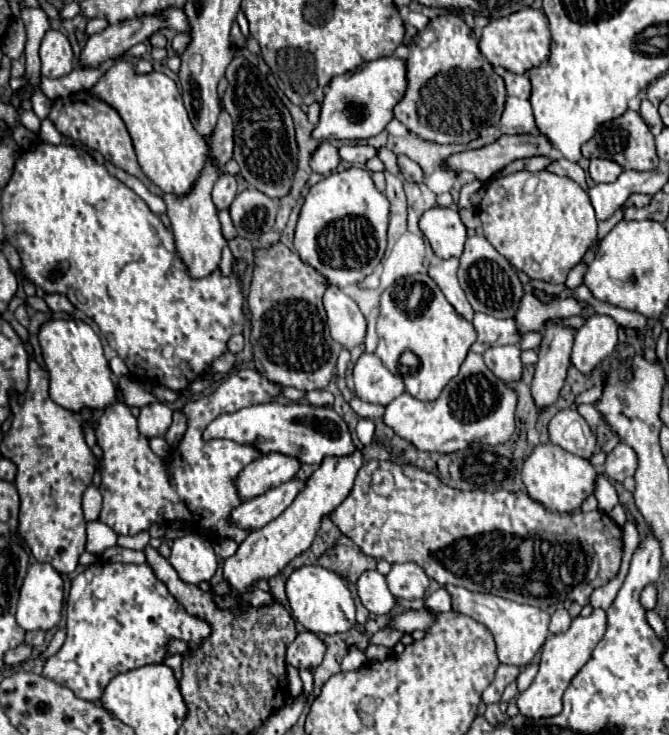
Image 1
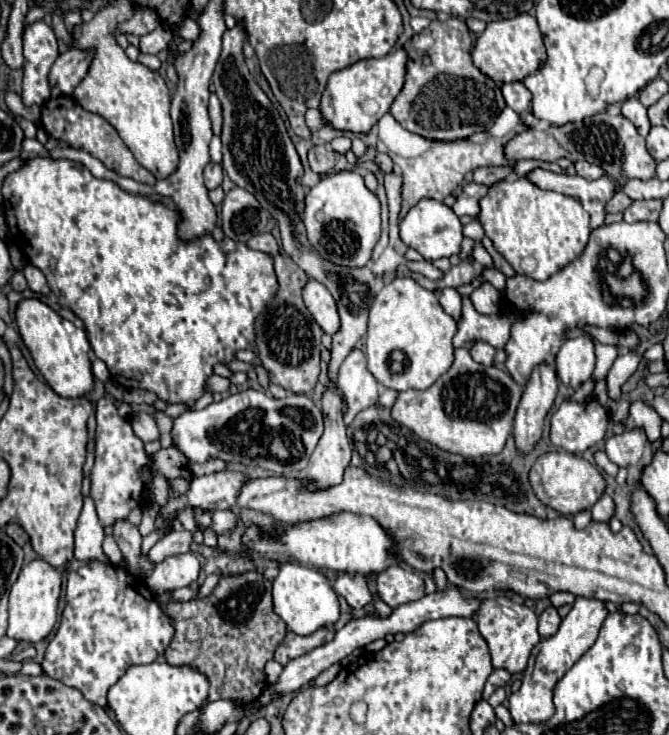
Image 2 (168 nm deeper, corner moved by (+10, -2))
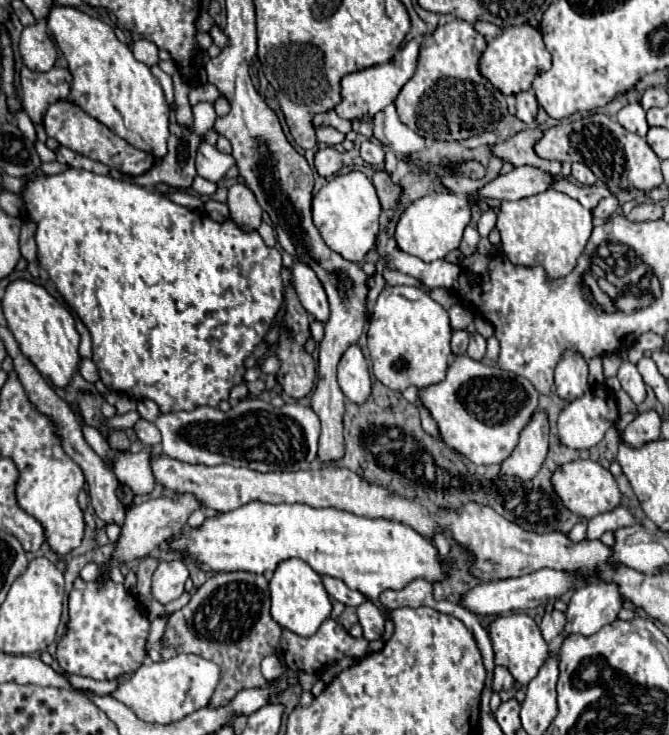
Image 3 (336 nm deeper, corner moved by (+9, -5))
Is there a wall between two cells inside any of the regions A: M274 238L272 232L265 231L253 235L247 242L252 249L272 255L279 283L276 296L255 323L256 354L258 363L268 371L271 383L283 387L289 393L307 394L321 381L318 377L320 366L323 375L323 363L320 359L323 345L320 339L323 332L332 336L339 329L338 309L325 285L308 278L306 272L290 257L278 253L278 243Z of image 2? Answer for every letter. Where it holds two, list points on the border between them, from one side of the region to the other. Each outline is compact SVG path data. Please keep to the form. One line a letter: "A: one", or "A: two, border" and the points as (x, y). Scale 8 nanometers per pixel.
A: two, border (309, 278), (301, 288), (301, 297), (305, 308), (323, 331)

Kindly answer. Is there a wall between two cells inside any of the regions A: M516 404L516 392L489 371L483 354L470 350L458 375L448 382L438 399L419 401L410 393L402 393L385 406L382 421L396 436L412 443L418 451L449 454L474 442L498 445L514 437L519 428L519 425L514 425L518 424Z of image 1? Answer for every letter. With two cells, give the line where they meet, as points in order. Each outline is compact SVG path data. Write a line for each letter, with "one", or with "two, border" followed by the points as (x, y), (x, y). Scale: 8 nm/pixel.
A: one

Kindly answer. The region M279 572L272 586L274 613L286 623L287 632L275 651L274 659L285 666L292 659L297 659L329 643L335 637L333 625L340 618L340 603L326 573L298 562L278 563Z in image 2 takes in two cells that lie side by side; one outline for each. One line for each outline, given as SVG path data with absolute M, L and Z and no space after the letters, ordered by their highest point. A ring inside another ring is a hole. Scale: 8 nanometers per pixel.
M298 562L278 563L279 572L272 586L274 613L286 623L287 630L297 635L311 635L321 627L333 627L340 618L340 603L326 573Z
M321 627L321 629L317 629L311 635L305 636L297 635L297 633L287 630L286 636L282 643L278 645L273 658L285 666L292 659L302 657L302 655L306 655L312 649L329 643L333 637L335 637L335 629L333 627Z

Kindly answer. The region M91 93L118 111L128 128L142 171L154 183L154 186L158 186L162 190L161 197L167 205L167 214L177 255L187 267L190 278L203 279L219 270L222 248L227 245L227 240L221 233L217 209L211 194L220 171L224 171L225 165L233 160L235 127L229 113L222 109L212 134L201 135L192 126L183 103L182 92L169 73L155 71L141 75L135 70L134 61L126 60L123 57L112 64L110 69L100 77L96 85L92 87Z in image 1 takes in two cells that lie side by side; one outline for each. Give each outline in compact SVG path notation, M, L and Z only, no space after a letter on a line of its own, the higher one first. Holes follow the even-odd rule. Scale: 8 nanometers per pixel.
M121 57L100 77L96 85L92 87L91 93L96 95L96 97L100 97L100 99L118 111L122 121L128 128L142 171L154 183L154 186L158 186L162 190L163 194L173 194L182 197L190 193L192 188L194 188L194 184L198 182L200 174L209 159L215 160L215 165L220 171L224 171L225 165L230 160L233 160L235 127L229 113L222 109L212 134L201 135L192 126L188 111L183 103L182 92L179 86L171 79L169 73L155 71L147 75L141 75L135 70L134 61Z
M209 159L190 193L182 197L173 194L161 195L167 205L167 214L177 255L187 267L190 278L195 280L208 277L214 271L219 270L222 248L227 245L227 240L221 233L217 209L211 197L214 183L219 178L219 174L220 170L215 165L215 160Z

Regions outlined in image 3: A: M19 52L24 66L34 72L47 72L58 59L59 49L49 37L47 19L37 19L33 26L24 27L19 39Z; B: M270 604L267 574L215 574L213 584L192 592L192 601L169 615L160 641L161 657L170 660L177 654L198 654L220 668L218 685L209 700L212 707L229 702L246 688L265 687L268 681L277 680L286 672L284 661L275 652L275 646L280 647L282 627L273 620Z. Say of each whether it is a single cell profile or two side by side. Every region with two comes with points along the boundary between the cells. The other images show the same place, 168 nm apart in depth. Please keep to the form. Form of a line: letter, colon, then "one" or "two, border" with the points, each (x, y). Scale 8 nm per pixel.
A: one
B: two, border (278, 653), (268, 655), (259, 664), (260, 672), (267, 681)

